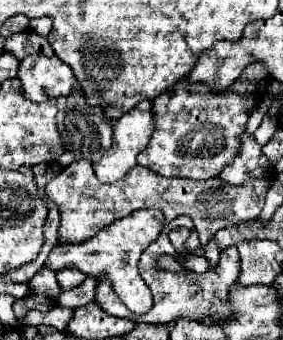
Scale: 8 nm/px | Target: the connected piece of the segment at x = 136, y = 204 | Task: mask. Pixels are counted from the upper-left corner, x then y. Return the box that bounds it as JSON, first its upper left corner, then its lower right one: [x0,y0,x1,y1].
[45,160,267,246]

